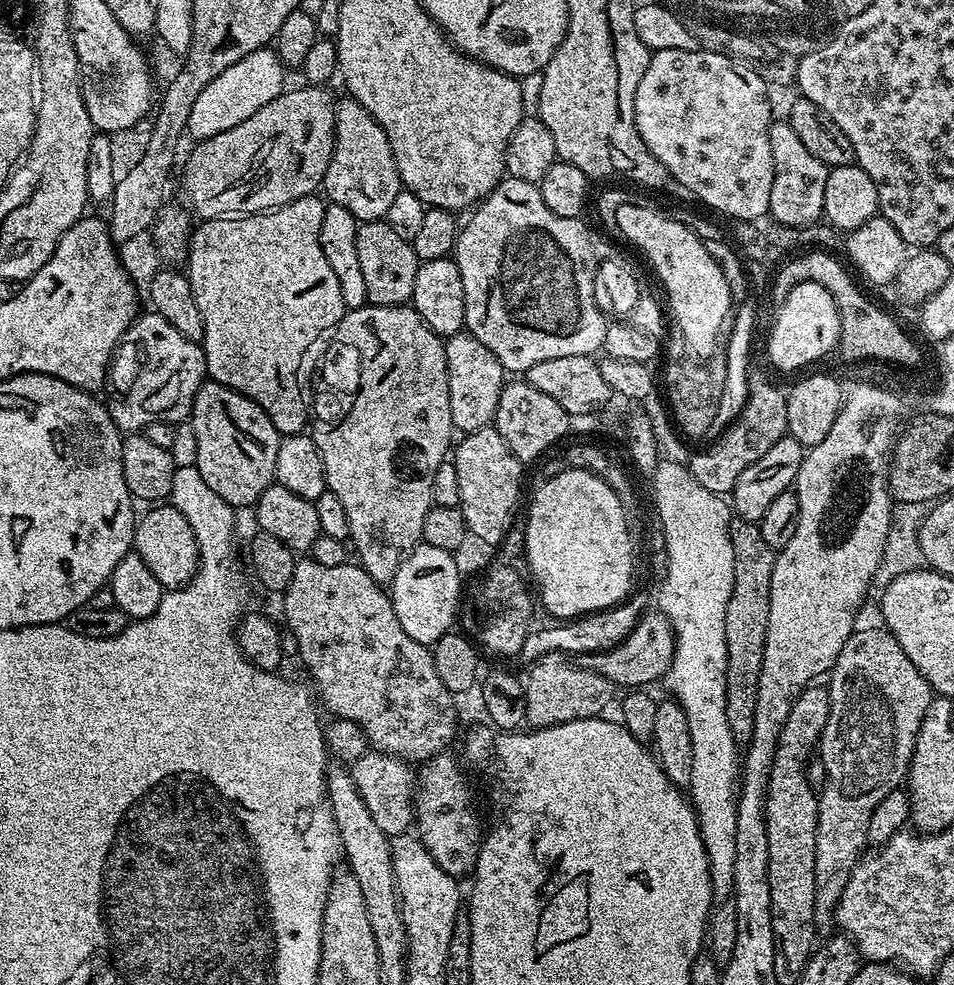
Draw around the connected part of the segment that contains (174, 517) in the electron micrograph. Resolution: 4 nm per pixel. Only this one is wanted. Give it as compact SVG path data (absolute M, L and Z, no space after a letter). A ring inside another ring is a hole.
M152 506L148 513L141 515L136 522L134 550L150 566L150 574L166 590L183 588L196 576L200 566L200 547L194 538L190 522L176 508L171 506Z

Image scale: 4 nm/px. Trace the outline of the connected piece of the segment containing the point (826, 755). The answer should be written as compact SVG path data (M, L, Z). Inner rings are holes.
M880 626L862 628L853 631L852 637L844 643L835 664L832 665L830 718L818 741L818 756L820 752L818 760L824 768L823 783L825 784L824 789L821 787L818 792L820 805L814 862L816 875L814 920L817 931L822 934L833 931L831 928L836 924L836 908L842 898L842 890L846 890L846 882L850 878L852 869L856 867L865 851L864 844L869 843L870 814L874 814L878 802L882 802L886 794L890 794L905 783L908 768L912 765L918 730L934 699L933 690L926 682L926 678L918 670L918 666L910 662L910 658L891 632Z

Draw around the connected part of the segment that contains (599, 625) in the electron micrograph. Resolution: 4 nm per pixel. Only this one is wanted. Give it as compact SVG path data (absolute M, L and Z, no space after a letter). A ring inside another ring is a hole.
M640 594L633 595L626 601L615 605L609 609L603 609L597 613L587 613L581 617L577 617L569 622L560 622L556 627L533 629L519 653L519 659L528 662L527 664L535 663L538 659L545 657L548 652L570 652L574 656L591 655L593 652L608 651L614 645L618 645L632 632L633 626L645 613L649 607L647 598Z

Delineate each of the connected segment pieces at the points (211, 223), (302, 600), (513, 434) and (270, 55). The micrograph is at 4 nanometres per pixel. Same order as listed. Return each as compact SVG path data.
M313 194L298 198L281 208L274 208L271 212L240 214L235 218L205 220L195 225L188 246L186 275L194 290L194 302L198 302L198 310L202 310L202 322L204 323L202 347L204 349L204 361L208 367L207 375L215 383L233 388L238 394L253 400L267 414L270 422L274 422L274 426L280 431L281 437L295 436L305 431L310 420L310 408L306 403L306 396L304 400L303 390L300 389L300 363L303 362L308 347L323 332L331 333L346 311L342 302L342 290L338 287L338 278L334 275L334 270L330 270L330 262L326 262L326 254L322 254L322 246L320 245L320 227L322 226L322 214L325 207L325 201L319 195Z
M300 558L296 561L296 569L294 570L294 578L290 578L290 586L284 593L282 593L282 600L284 600L284 620L283 623L286 625L288 623L288 628L292 631L292 636L296 639L296 648L300 651L300 660L302 663L308 667L308 672L312 675L312 680L316 683L315 691L318 693L320 691L320 696L324 699L324 704L329 708L330 711L333 712L333 717L339 718L341 720L349 720L350 722L354 722L360 727L360 731L363 732L364 736L368 740L369 745L375 751L385 752L387 756L399 756L401 760L405 762L413 762L412 760L416 760L415 762L423 762L428 759L431 759L433 756L437 756L440 753L445 751L444 748L448 743L451 742L452 739L456 736L456 704L454 701L454 693L450 691L446 686L442 686L442 678L438 678L438 670L434 670L434 658L432 657L432 653L430 651L429 645L427 644L419 644L418 642L414 642L414 638L410 638L410 634L406 634L406 630L402 630L402 622L398 622L398 614L394 614L394 606L392 605L391 595L381 585L378 585L374 582L374 578L370 578L370 574L366 574L366 570L360 567L359 563L352 562L352 564L319 564L316 560L304 560L308 558Z
M516 378L513 382L505 383L502 394L498 398L498 410L494 426L502 438L506 438L506 446L522 462L536 460L551 444L556 444L568 432L570 417L554 398L542 394L542 390L534 390L527 379Z
M271 47L254 50L246 54L246 58L234 62L234 66L226 66L226 70L222 70L222 74L218 74L218 78L214 78L214 82L210 82L206 90L198 94L198 98L194 98L187 135L199 142L214 134L222 134L222 130L238 126L238 122L246 122L250 114L262 110L266 102L274 102L274 98L285 91L284 72L286 66Z

